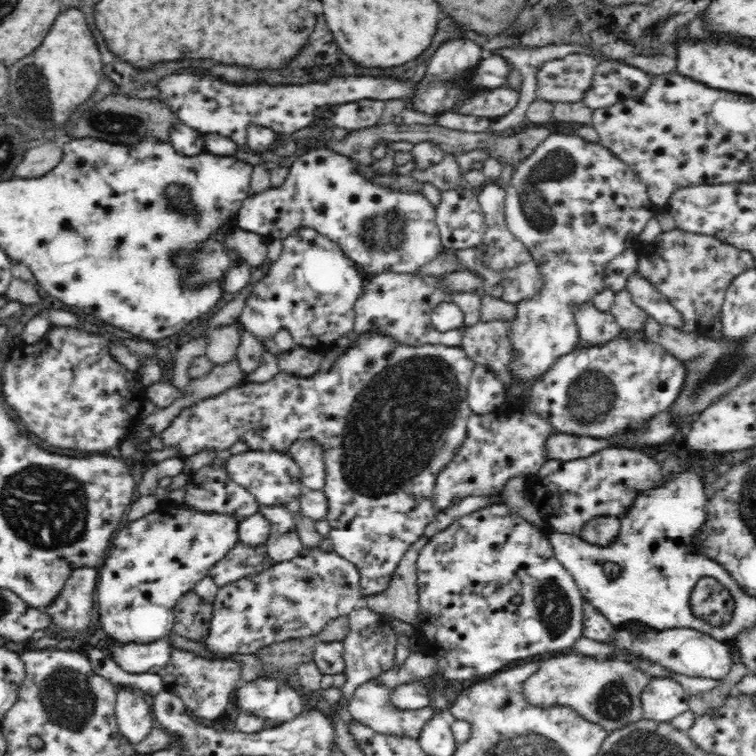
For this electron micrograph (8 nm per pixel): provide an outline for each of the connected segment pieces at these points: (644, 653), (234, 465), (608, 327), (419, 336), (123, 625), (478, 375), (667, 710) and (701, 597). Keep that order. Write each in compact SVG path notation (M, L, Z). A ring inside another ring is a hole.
M623 625L616 626L615 640L612 642L616 645L616 652L608 658L620 659L626 656L627 661L634 665L639 658L646 658L662 665L668 671L698 678L713 678L714 680L722 680L732 668L734 662L732 644L720 642L711 635L702 634L690 628L650 630L651 632L647 636L634 637L628 628L623 628Z
M250 450L233 454L228 458L228 470L232 481L251 491L260 506L285 507L293 500L303 497L302 471L292 455L279 450Z
M591 304L580 305L574 309L580 339L589 346L608 342L623 332L610 310L601 311Z
M382 271L368 278L364 294L356 300L355 324L353 331L358 336L384 336L400 345L444 345L461 346L465 330L480 321L482 313L481 296L475 291L444 291L443 286L450 275L428 275L420 272L396 273ZM452 302L464 313L463 325L457 329L440 332L431 321L432 310L442 304Z
M166 502L154 513L130 522L118 531L112 546L106 552L106 560L95 588L100 624L108 638L120 642L120 645L146 645L168 638L178 620L175 606L180 598L192 591L197 582L209 577L216 562L224 558L230 550L240 546L238 524L240 522L236 518L215 513L189 512Z
M475 365L467 386L470 410L476 414L488 414L506 400L507 394L501 389L501 381L485 366Z
M652 677L641 694L643 718L668 723L689 710L690 697L676 680Z
M706 576L698 580L690 594L690 607L696 618L716 626L731 620L735 604L730 591L720 581Z

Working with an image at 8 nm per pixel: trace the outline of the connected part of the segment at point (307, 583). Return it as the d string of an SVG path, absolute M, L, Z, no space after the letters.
M304 548L295 558L219 587L212 602L210 632L199 643L215 656L225 657L254 654L273 643L316 635L328 621L360 607L359 574L352 562L334 551Z

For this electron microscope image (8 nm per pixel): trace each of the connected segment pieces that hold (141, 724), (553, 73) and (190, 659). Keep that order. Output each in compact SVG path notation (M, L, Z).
M126 687L117 691L115 715L120 733L131 743L144 740L154 728L150 704L134 689Z
M568 54L538 69L537 99L551 103L580 102L592 85L599 60L586 54Z
M175 649L171 661L158 673L166 686L164 690L178 695L196 718L206 722L222 715L226 705L232 702L236 684L240 682L240 672L242 664L233 659L207 659L192 651Z

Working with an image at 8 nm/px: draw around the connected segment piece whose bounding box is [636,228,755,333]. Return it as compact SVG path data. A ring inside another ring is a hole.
M678 228L657 234L649 251L638 257L637 264L636 273L645 278L665 296L667 302L682 313L684 319L682 329L688 333L697 333L701 326L711 323L713 315L721 312L725 292L732 279L746 268L755 266L754 257L747 250L740 250L739 247L723 243L707 234L691 233Z

